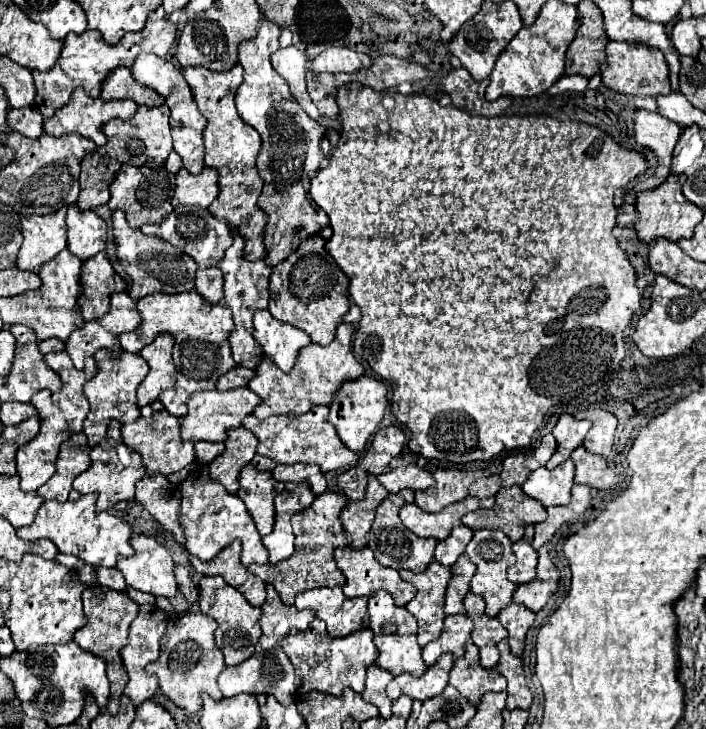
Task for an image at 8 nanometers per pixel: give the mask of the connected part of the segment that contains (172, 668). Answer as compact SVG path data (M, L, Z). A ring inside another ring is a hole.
M188 612L176 616L168 622L168 630L162 638L160 658L154 664L146 666L148 674L156 674L160 680L160 690L180 708L188 712L198 712L202 708L202 694L210 694L220 700L222 692L218 690L216 678L224 670L224 656L214 642L216 620L202 612Z

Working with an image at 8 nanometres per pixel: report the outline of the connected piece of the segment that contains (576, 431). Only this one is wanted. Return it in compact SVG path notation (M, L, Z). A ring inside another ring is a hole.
M562 414L558 424L554 426L552 434L558 442L558 448L554 452L554 456L548 460L546 468L556 468L560 462L564 462L566 458L570 458L570 454L582 446L582 440L586 436L586 432L590 430L590 420L576 420L570 414Z

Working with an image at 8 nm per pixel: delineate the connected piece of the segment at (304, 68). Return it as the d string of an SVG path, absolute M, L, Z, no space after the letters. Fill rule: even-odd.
M288 46L288 48L280 48L272 54L272 66L274 70L284 76L290 84L290 92L292 96L298 100L298 104L302 106L302 110L312 118L312 120L320 120L320 112L318 108L312 104L308 90L306 90L306 72L308 72L308 58L302 50Z

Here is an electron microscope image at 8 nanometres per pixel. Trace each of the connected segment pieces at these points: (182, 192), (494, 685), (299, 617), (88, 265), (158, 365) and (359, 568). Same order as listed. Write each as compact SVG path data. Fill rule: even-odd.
M182 168L176 174L176 192L174 192L174 200L178 200L180 204L188 204L188 206L200 206L200 208L208 208L214 198L218 196L218 186L216 186L216 170L214 168L206 168L200 174L190 174L186 168Z
M470 642L466 644L466 654L456 658L450 670L450 686L454 686L472 706L478 706L486 692L506 690L506 680L496 668L486 670L480 666L478 648Z
M266 586L266 602L262 604L262 636L260 636L260 646L264 650L274 648L292 628L306 630L308 624L316 618L314 610L298 610L294 606L282 604L278 598L278 592L274 586Z
M104 252L84 262L82 268L82 296L78 300L86 322L106 316L110 310L110 296L126 290L126 280L114 272Z
M170 334L158 336L152 344L142 348L142 358L148 362L150 372L136 390L138 408L158 400L158 396L176 384L176 366L172 362L174 338Z
M342 548L334 552L336 564L346 576L344 594L348 598L356 596L370 596L370 592L386 590L398 606L406 606L414 596L416 588L408 582L404 582L398 574L398 570L382 566L370 548Z

